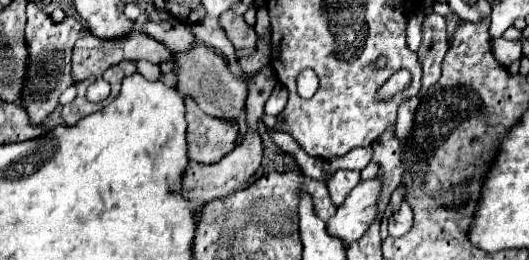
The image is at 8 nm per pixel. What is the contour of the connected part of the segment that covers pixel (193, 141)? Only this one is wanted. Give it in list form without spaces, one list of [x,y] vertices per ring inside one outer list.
[[[185,97],[185,107],[187,157],[191,161],[209,165],[235,149],[239,141],[237,121],[219,121],[217,117],[207,117],[191,97]]]

